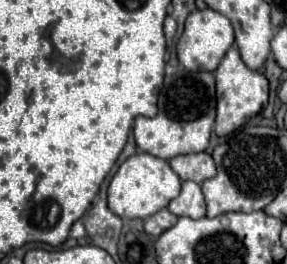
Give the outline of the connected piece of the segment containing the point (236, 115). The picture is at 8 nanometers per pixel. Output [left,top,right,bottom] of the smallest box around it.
[214,47,268,137]

